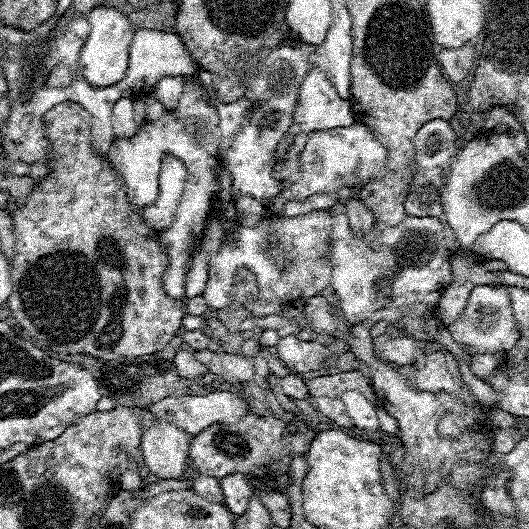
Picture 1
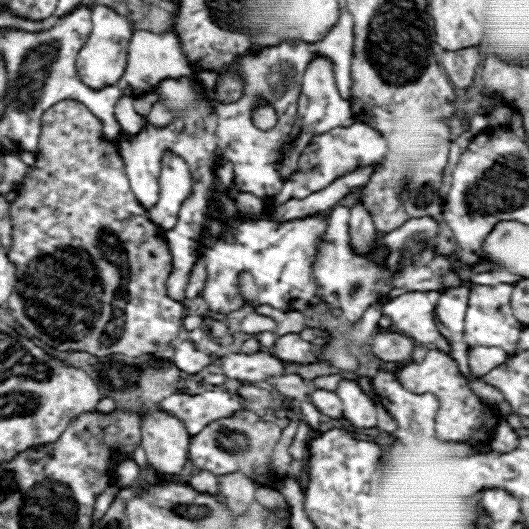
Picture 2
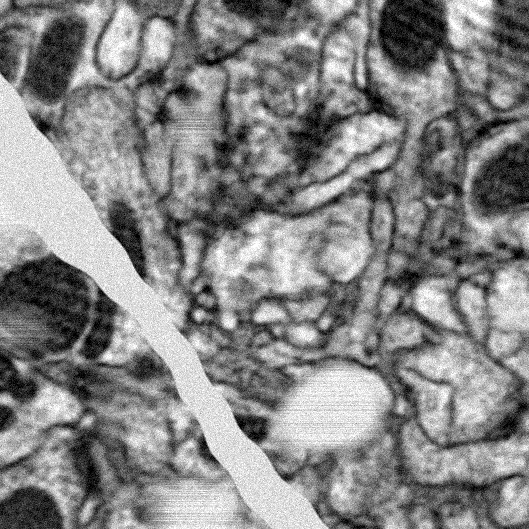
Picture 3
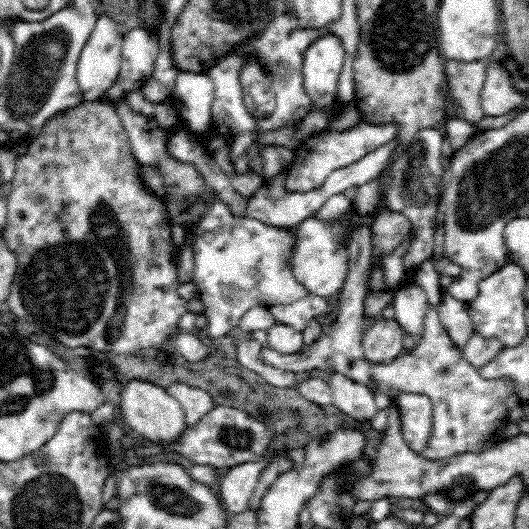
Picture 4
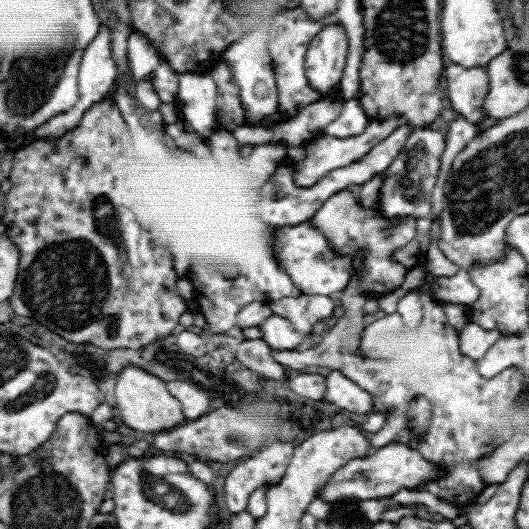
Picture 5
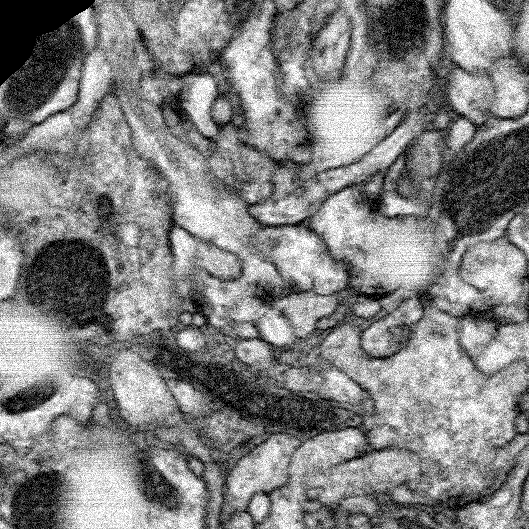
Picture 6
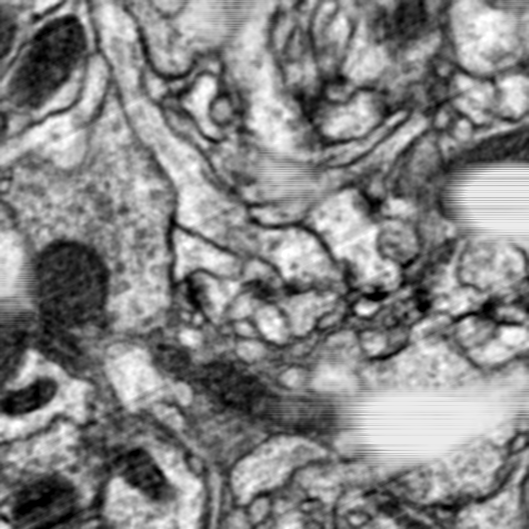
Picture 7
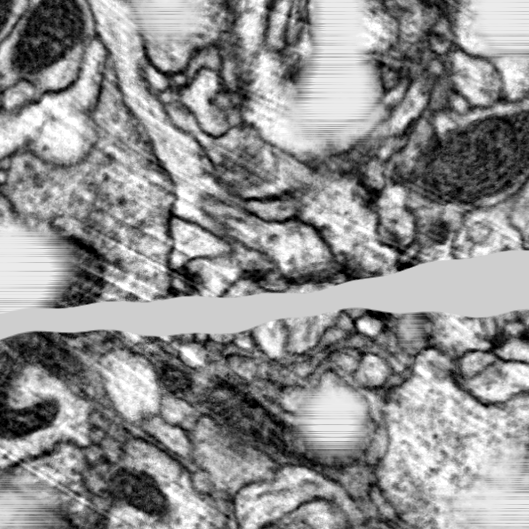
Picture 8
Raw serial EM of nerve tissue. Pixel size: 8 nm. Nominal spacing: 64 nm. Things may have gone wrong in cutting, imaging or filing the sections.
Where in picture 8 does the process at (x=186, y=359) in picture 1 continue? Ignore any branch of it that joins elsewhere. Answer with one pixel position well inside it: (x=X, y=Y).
(x=193, y=355)

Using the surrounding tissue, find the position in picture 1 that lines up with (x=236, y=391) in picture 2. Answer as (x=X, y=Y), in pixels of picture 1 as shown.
(x=236, y=391)

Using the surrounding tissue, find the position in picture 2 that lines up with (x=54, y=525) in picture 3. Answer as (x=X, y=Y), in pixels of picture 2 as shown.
(x=74, y=511)

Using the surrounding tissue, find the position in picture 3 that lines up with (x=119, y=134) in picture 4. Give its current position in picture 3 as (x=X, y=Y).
(x=135, y=123)

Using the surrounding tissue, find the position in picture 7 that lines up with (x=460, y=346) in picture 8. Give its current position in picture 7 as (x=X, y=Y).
(x=454, y=311)

